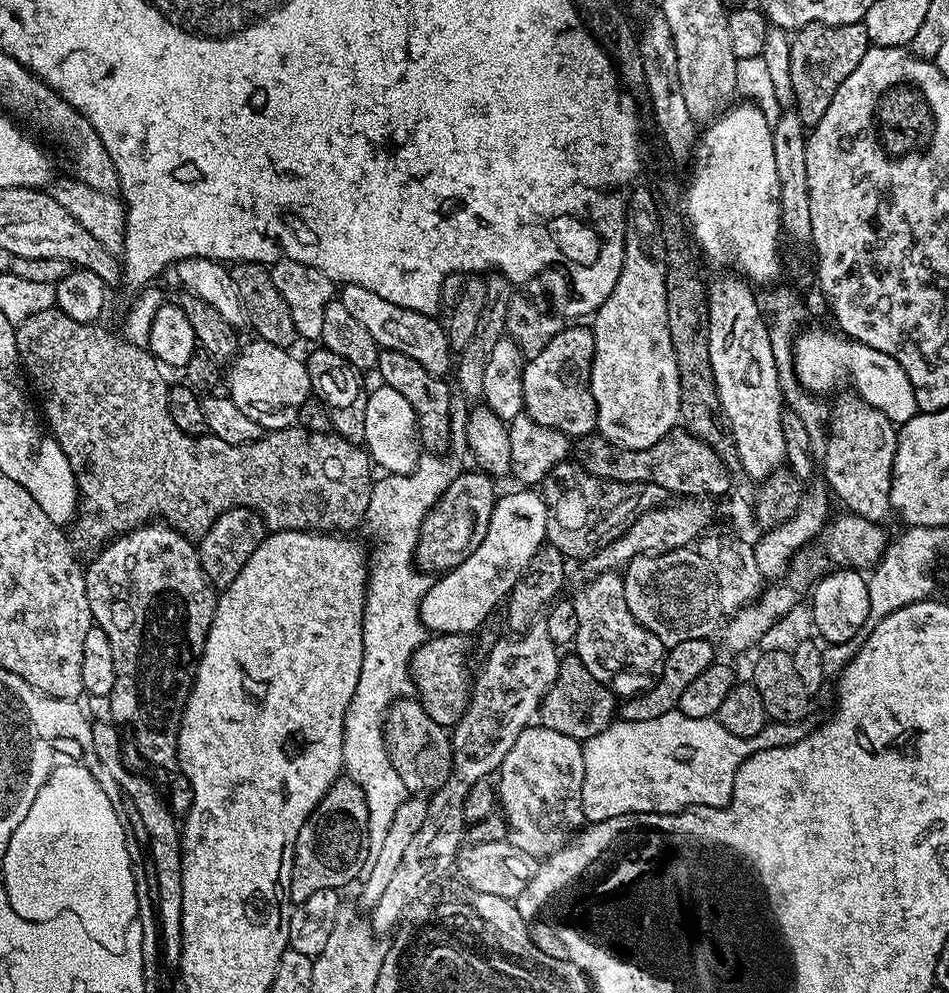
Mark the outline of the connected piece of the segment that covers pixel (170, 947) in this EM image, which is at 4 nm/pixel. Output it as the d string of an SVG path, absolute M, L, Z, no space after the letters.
M96 722L92 724L91 755L96 755L97 761L95 760L95 763L97 765L100 763L101 766L108 771L109 778L124 791L124 796L132 803L132 808L136 811L136 820L140 823L140 828L144 831L145 838L148 839L148 852L152 855L153 866L156 867L154 879L156 881L156 889L158 890L156 902L158 905L158 935L162 945L162 956L165 961L172 960L172 962L176 962L180 959L180 919L182 918L182 870L180 869L181 829L178 827L178 820L172 817L172 812L168 809L167 802L160 797L161 789L157 787L147 775L141 774L139 771L136 771L137 773L131 772L131 770L124 765L124 752L120 749L120 744L122 745L122 732L117 725L111 722L105 722L105 724L98 724L98 722Z

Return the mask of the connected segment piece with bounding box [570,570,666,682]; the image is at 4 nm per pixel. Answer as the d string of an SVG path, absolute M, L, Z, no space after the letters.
M597 571L576 593L570 596L574 606L574 614L578 614L578 634L574 641L575 655L579 656L580 661L594 674L594 678L605 682L611 681L611 676L615 672L620 672L623 668L633 668L636 672L648 672L659 669L660 663L664 660L665 647L662 641L650 630L646 630L632 617L630 610L626 606L624 597L624 578L619 571Z

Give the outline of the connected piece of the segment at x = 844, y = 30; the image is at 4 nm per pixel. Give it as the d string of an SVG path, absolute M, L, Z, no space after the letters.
M863 23L843 24L837 28L809 26L799 29L793 36L796 37L792 40L792 49L786 53L786 59L793 87L794 109L803 125L814 126L822 122L826 110L830 110L830 102L838 86L842 86L842 82L854 74L858 62L862 62L870 41Z

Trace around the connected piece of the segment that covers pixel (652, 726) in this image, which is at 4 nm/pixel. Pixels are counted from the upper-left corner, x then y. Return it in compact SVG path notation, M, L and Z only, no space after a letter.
M679 710L667 712L646 722L630 722L617 719L598 734L583 741L584 777L582 778L582 810L588 824L603 820L619 820L626 814L638 812L663 812L678 814L703 806L708 810L720 810L732 799L732 787L736 781L738 766L748 756L767 748L785 748L800 739L800 724L769 722L753 736L730 734L714 718L686 718Z

